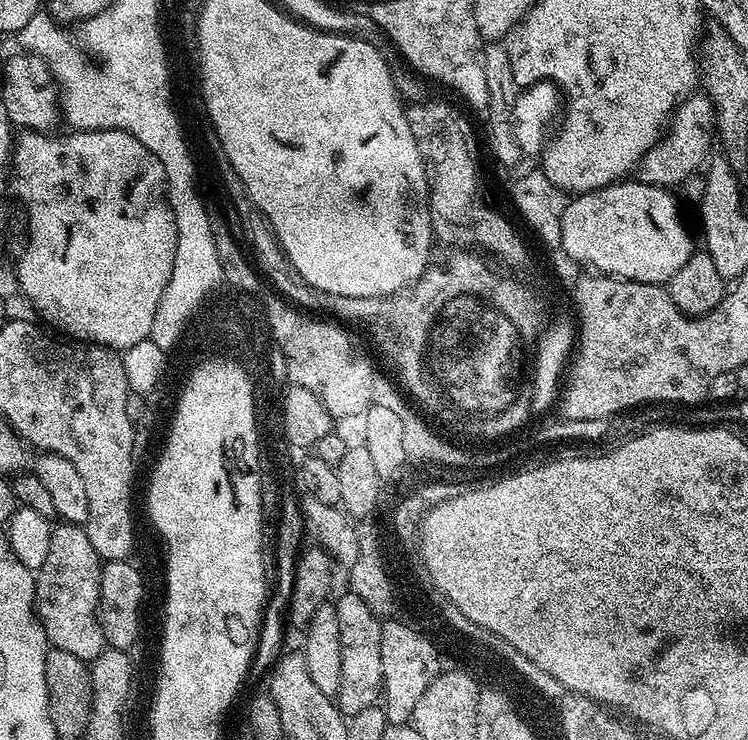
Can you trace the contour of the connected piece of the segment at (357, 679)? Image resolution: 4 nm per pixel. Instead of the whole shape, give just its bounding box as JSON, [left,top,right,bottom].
[334,590,382,718]

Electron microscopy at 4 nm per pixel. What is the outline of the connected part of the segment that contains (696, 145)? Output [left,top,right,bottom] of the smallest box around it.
[638,90,716,186]

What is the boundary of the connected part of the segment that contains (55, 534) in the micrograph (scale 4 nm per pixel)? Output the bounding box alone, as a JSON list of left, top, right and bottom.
[35,522,106,662]

